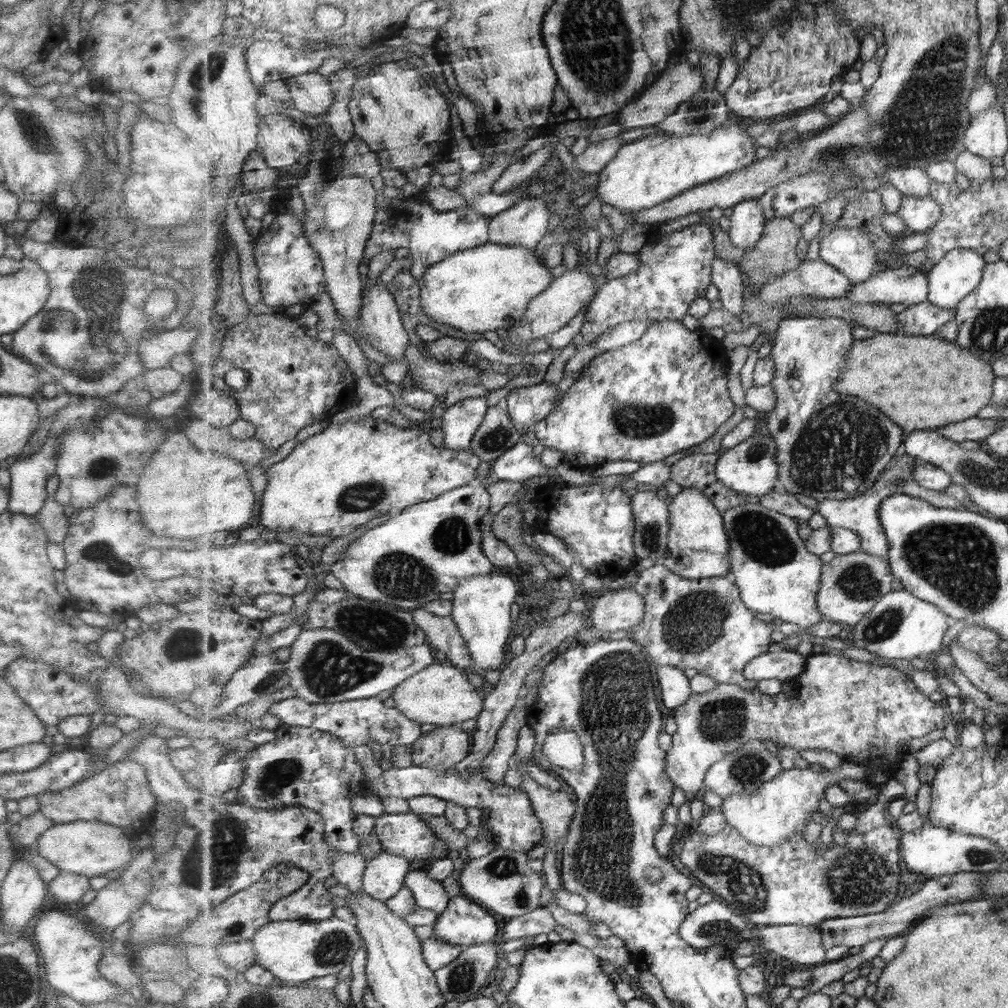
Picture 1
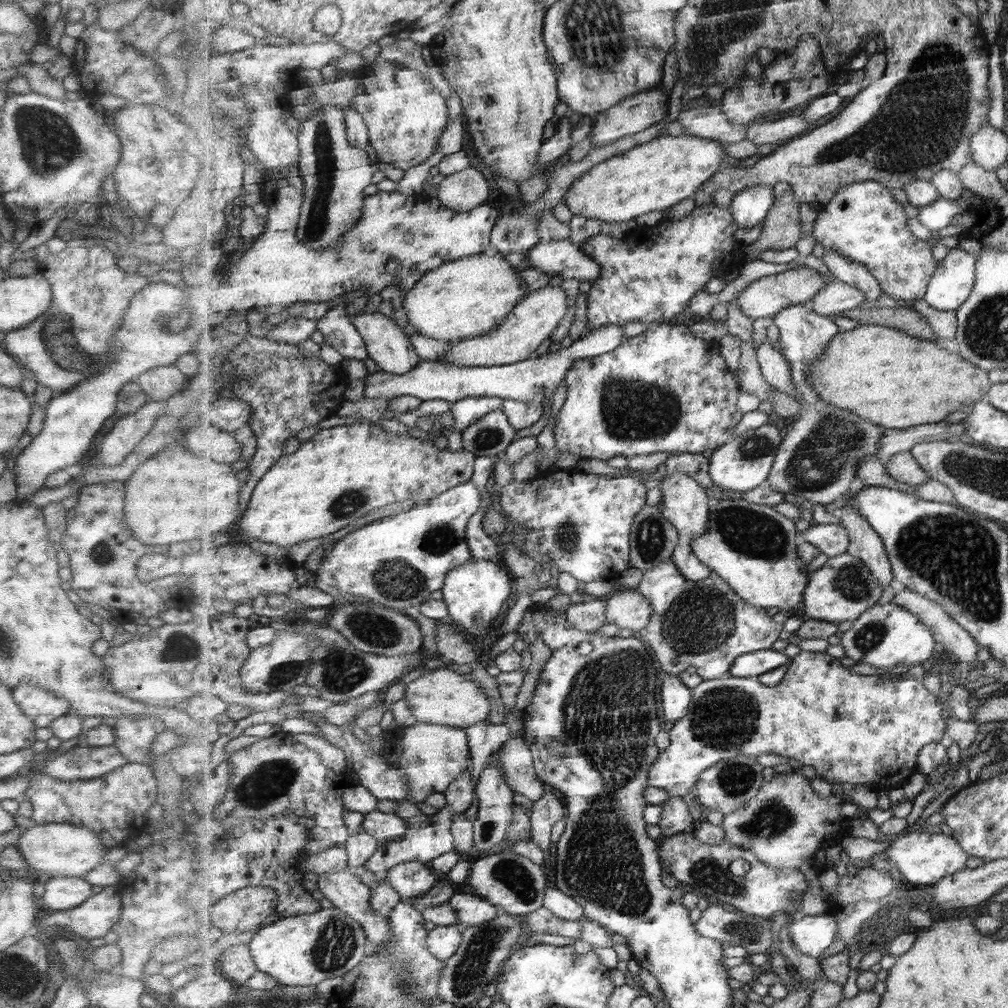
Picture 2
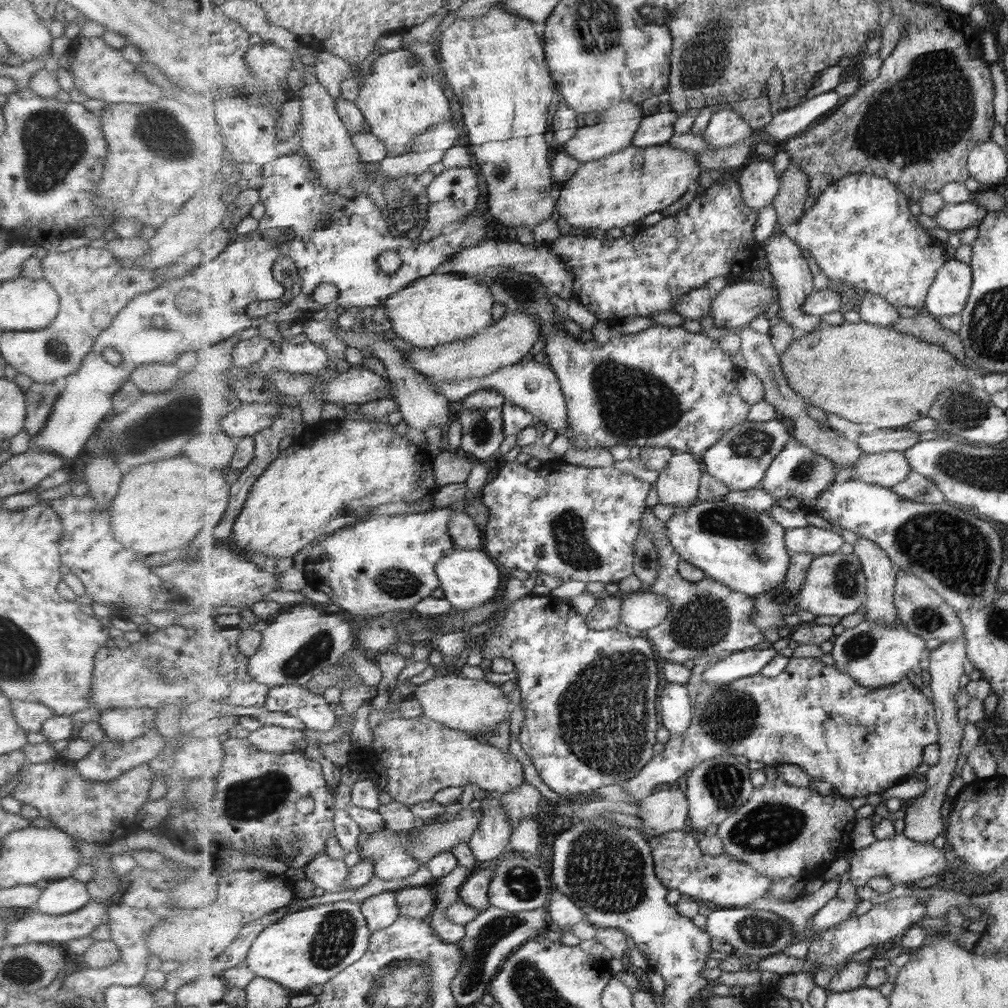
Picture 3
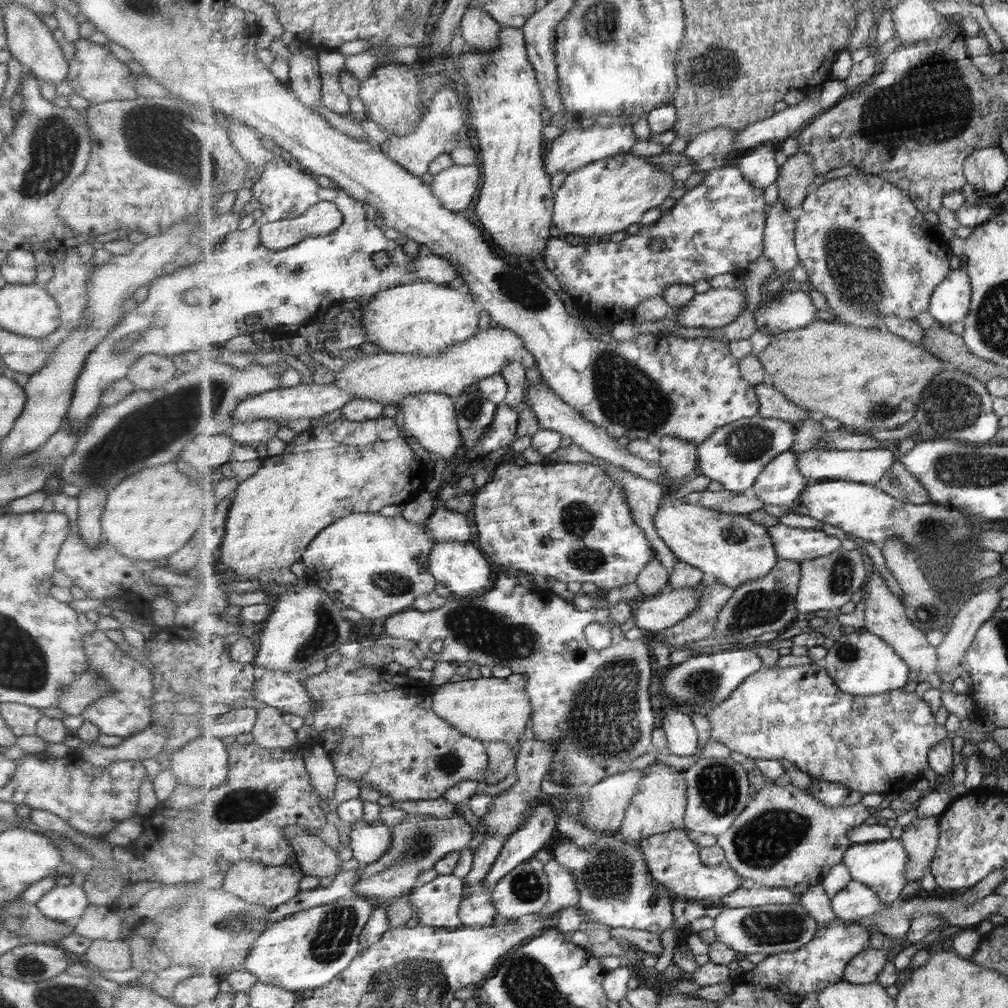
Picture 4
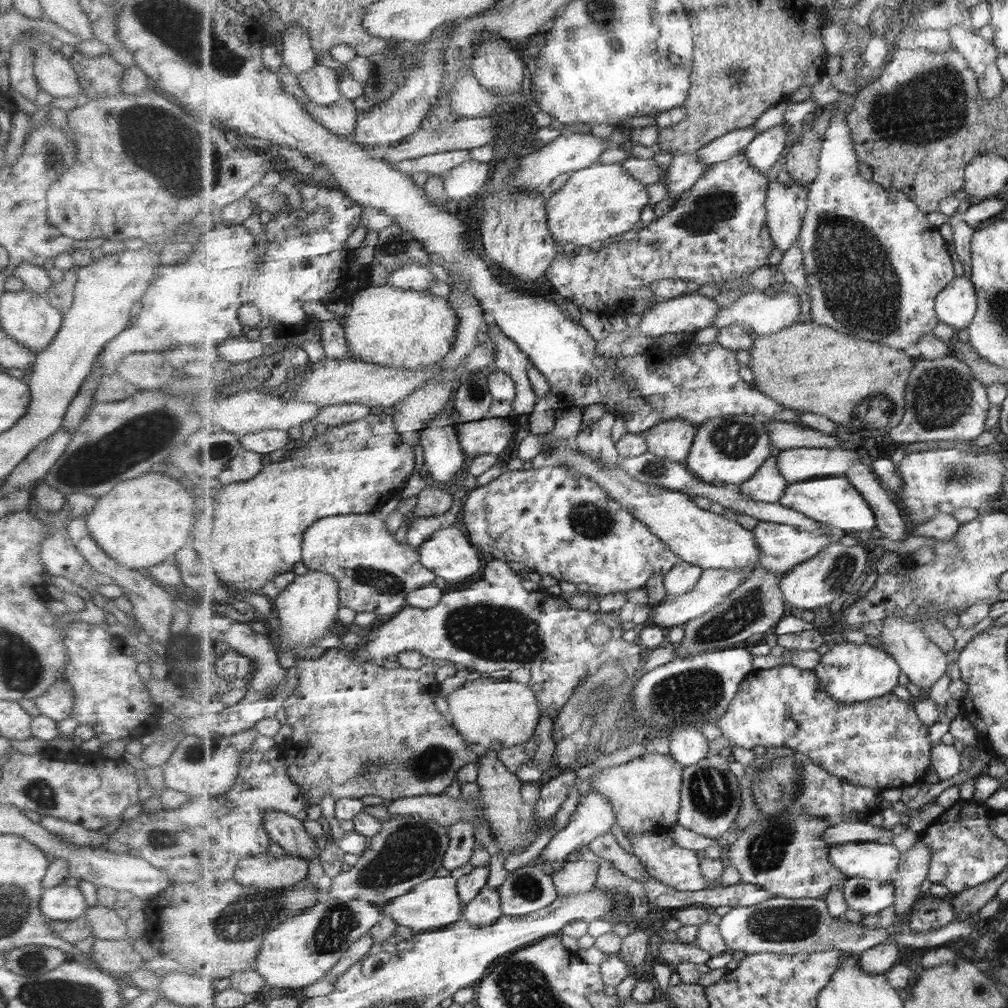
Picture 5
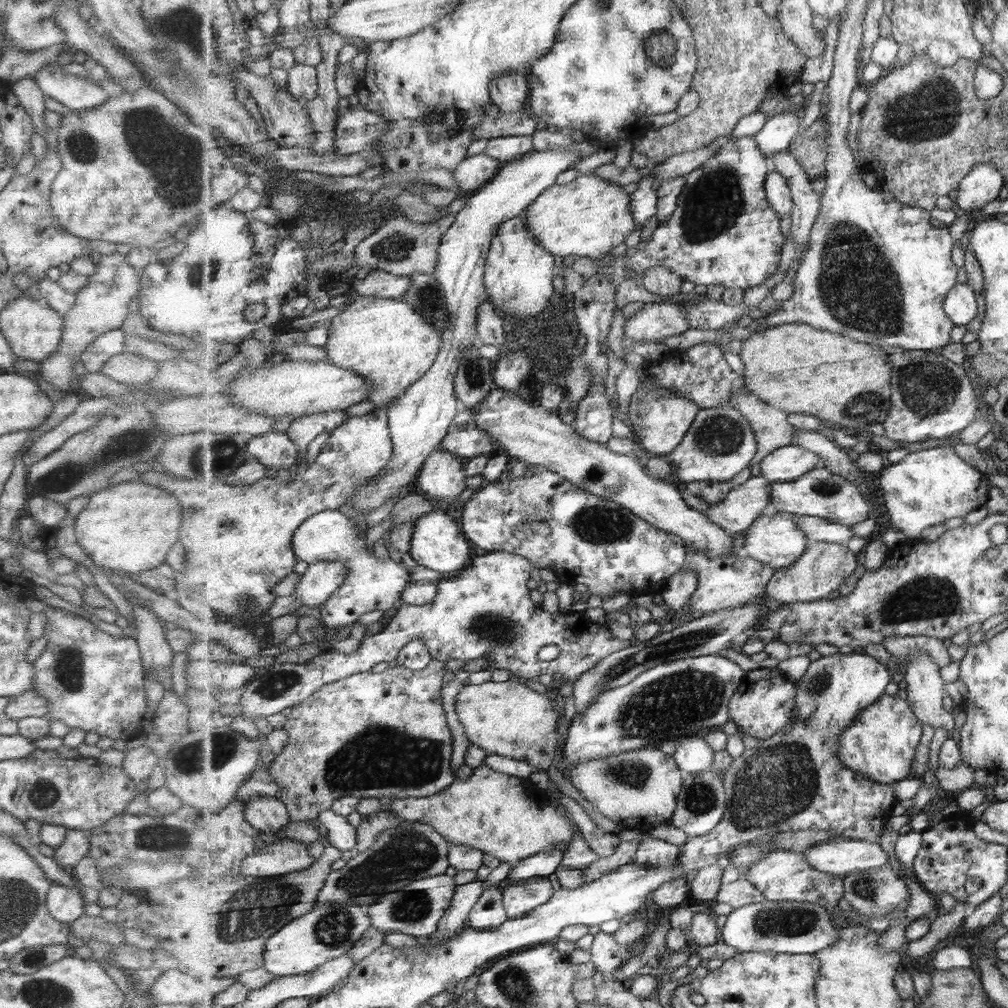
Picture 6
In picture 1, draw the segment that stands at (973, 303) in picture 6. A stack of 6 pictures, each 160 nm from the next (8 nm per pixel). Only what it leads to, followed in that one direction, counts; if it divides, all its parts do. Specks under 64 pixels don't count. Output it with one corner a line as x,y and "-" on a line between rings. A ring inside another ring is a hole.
970,249
951,250
926,273
929,283
928,300
937,306
955,310
982,281
985,258

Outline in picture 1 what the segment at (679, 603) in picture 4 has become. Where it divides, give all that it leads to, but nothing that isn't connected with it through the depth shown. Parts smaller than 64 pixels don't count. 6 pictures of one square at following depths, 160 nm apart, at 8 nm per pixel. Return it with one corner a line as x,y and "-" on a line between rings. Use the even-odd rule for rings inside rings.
624,582
593,600
592,626
597,630
629,632
646,616
645,599

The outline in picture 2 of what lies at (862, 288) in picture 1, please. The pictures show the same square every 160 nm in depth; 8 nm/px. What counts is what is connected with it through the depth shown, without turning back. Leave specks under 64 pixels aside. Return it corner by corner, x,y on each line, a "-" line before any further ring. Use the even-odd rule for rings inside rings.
835,278
815,295
810,305
820,315
835,317
844,310
857,308
863,300
867,301
866,294
863,294
859,287
851,286

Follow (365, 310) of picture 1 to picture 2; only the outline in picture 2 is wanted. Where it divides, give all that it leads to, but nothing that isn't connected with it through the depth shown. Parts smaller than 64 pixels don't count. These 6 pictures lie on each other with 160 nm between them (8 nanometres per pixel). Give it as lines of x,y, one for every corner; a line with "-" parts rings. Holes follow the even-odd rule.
361,312
353,315
352,321
365,339
368,355
383,371
395,375
404,375
419,366
422,358
419,356
418,351
414,349
410,336
405,334
405,330
403,330
402,326
398,325
396,320
380,312

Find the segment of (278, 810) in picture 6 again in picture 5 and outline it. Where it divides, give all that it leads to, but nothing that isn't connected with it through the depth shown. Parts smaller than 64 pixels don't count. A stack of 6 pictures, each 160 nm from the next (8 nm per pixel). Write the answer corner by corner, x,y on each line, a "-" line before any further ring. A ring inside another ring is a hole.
283,811
267,813
265,827
272,840
285,852
309,862
319,857
321,848
318,848
318,842
305,832
303,821
296,816

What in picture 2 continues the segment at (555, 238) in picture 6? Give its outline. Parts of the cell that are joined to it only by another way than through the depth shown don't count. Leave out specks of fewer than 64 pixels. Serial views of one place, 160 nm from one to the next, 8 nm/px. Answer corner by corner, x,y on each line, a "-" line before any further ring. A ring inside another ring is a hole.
661,135
657,138
654,138
651,142
647,144
640,144
627,152
613,155
600,163
597,163
595,166
592,166
589,170
586,170
583,173
581,178
578,178
571,186
570,189
566,192
564,196
564,202
572,212
572,214
577,214
577,216
585,216
585,218
598,218
603,220
605,223
611,222
629,222
630,220
637,219
641,222
644,221
649,213
654,213
655,210
662,210
666,212
675,206
677,202
689,198
689,196
696,196
701,188
707,181
710,181
715,173
721,169
721,156
727,155
723,146
719,145
718,141
713,139
707,139
703,137
695,137
689,135
679,135
679,136
670,136
670,135

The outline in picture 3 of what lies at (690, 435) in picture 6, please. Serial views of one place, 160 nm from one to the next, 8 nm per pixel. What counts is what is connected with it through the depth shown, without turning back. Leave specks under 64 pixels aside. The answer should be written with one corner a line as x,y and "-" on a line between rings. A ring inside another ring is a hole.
781,418
765,422
755,422
747,419
734,426
721,441
701,456
704,471
730,491
747,491
761,487
775,458
786,449
793,438

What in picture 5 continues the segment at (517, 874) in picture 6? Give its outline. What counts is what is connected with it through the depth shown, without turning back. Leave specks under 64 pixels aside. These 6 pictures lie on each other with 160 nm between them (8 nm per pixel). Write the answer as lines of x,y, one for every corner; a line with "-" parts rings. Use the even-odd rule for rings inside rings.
589,789
588,795
580,801
580,805
573,813
568,827
551,837
551,842
544,848
544,851
541,852
534,864
540,866
542,863
551,864
553,861
567,861
575,850
587,846
589,842
593,842
597,837
609,832
615,822
614,806
608,801
608,798
598,790

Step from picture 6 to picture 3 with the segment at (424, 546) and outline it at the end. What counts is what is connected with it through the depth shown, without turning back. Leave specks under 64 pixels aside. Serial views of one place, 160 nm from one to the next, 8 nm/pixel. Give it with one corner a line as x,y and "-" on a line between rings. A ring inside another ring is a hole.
457,548
452,553
446,554
438,562
436,568
440,578
441,590
445,600
451,602
455,612
479,608
487,602
495,602
501,592
501,568
495,559
491,558
485,550
471,550

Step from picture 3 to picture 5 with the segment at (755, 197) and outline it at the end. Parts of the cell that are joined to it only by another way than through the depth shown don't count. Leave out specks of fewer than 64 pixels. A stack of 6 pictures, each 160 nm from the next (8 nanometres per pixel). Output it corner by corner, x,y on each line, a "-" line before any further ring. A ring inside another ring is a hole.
780,124
759,133
746,148
745,154
753,166
767,174
777,164
781,154
787,150
791,139
788,125

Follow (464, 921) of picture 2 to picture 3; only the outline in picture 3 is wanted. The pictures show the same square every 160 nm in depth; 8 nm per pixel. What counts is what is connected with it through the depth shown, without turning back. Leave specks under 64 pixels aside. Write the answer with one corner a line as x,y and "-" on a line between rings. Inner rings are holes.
493,863
479,867
462,886
460,895
463,902
469,903
478,909
489,908
490,896
488,895
492,878
496,868

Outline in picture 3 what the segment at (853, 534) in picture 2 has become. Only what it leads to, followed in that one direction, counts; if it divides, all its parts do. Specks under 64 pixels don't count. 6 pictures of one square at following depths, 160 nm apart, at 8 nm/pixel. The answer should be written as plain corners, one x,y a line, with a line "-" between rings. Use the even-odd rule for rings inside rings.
858,537
853,546
862,562
862,569
868,578
867,598
863,602
865,619
869,622
892,624
900,618
895,607
895,588
900,568
890,555
872,540

